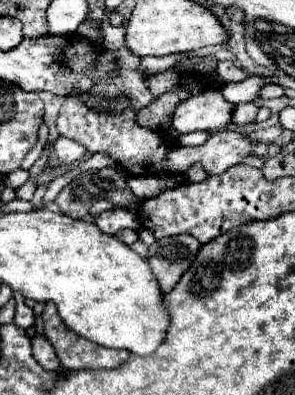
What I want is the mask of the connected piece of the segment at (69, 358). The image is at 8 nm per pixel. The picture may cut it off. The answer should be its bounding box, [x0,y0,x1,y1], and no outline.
[43,302,127,370]

